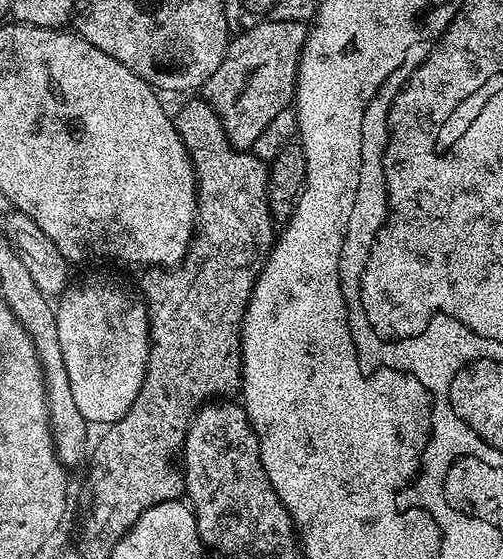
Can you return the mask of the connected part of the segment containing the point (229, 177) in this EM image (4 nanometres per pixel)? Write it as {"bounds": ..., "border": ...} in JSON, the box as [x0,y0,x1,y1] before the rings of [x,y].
{"bounds":[87,97,299,502],"border":[[[202,97],[181,104],[179,112],[174,112],[173,118],[177,133],[182,137],[191,158],[191,164],[195,166],[197,230],[191,236],[191,246],[187,248],[187,255],[178,267],[153,267],[142,272],[144,275],[141,295],[146,302],[151,321],[151,352],[147,372],[145,381],[137,393],[137,401],[133,401],[129,413],[125,413],[123,419],[110,424],[104,430],[107,432],[100,437],[99,444],[96,447],[94,444],[93,454],[89,459],[91,476],[87,479],[87,491],[95,499],[105,494],[108,483],[120,475],[123,467],[131,467],[131,459],[127,459],[131,451],[127,451],[127,447],[135,443],[135,439],[131,439],[131,431],[135,431],[135,427],[123,427],[128,419],[163,419],[163,502],[184,498],[183,472],[177,466],[177,456],[182,452],[191,418],[200,407],[216,397],[235,397],[240,394],[243,378],[243,318],[257,277],[266,265],[271,247],[277,238],[277,227],[267,204],[269,167],[266,162],[262,163],[259,159],[276,159],[280,151],[296,138],[299,130],[294,110],[288,109],[277,113],[277,117],[273,117],[273,121],[265,125],[261,137],[257,137],[252,153],[239,151],[227,140],[218,113]]]}

